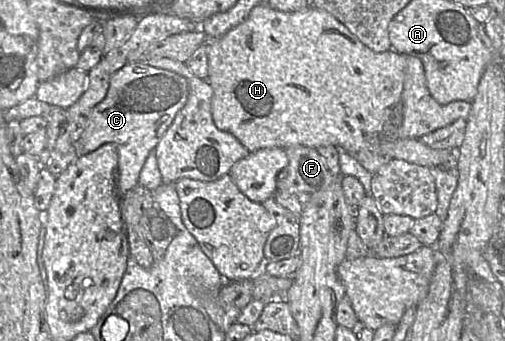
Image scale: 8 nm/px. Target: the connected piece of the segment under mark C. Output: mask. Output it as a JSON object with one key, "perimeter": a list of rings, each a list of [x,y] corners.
{"perimeter":[[[145,62],[126,65],[111,77],[105,98],[92,109],[87,126],[74,148],[78,156],[83,156],[106,143],[116,145],[121,204],[123,196],[138,185],[148,155],[186,105],[188,97],[189,85],[186,78]]]}

